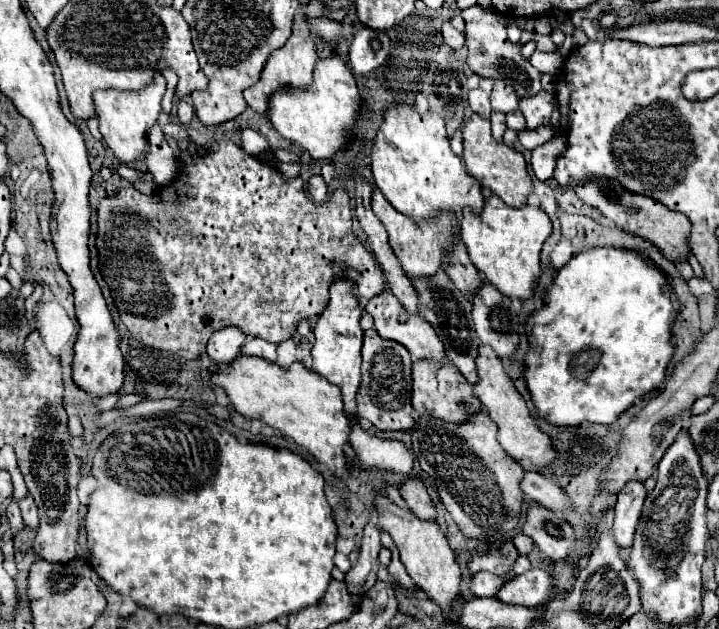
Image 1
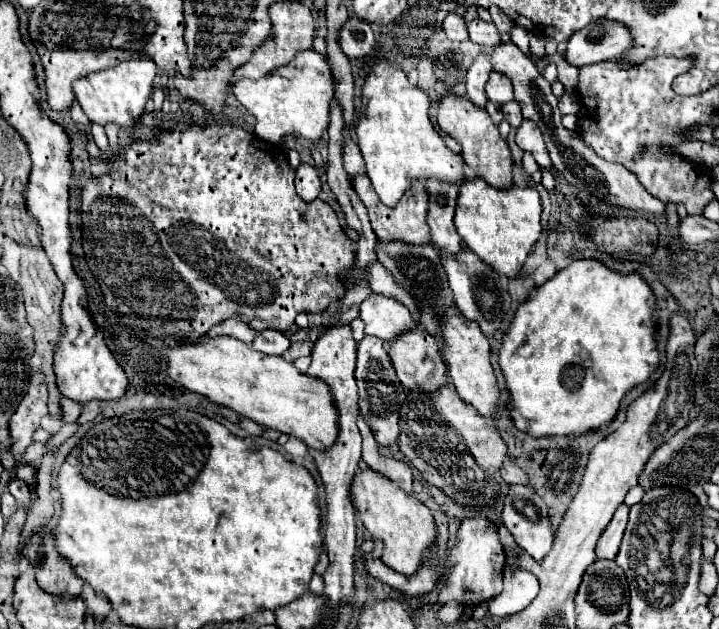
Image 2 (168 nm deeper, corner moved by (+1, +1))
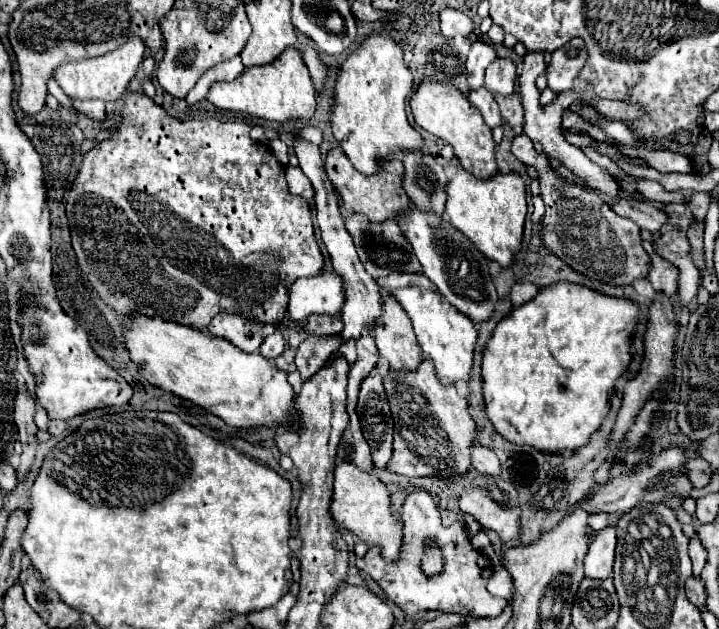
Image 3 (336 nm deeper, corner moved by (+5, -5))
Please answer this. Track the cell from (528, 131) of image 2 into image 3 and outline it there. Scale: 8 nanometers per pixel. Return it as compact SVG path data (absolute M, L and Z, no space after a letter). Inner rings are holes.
M517 135L511 151L521 163L537 169L541 195L547 207L543 215L543 243L557 257L563 257L563 261L575 271L613 285L629 285L635 279L647 277L651 261L643 249L641 229L633 221L619 217L597 193L587 193L581 185L561 183L553 173L549 159L535 151L533 141L529 141L527 135Z

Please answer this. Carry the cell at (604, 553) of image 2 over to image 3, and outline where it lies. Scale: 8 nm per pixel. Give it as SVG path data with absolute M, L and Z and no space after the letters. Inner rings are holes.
M603 527L591 539L589 551L585 555L585 577L605 579L613 569L613 553L615 553L615 527Z

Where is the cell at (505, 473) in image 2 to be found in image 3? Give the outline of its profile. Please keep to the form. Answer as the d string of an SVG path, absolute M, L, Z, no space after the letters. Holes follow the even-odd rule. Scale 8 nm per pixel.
M477 445L477 447L473 449L471 459L473 459L473 467L475 467L477 471L481 471L481 473L485 473L485 475L501 475L499 459L497 459L497 455L495 455L491 449L487 449L487 447L483 447L483 445Z

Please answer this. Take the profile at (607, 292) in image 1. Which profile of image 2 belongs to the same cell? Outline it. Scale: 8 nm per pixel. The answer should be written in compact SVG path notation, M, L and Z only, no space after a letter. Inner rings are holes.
M577 259L569 267L559 271L553 279L549 279L547 283L537 287L535 295L529 297L525 303L521 303L519 309L515 311L515 317L513 317L509 329L505 331L505 337L503 337L503 343L501 343L501 349L499 349L499 367L501 367L501 373L507 381L509 391L513 395L511 405L513 405L513 411L521 417L521 419L513 419L515 427L523 433L529 433L531 437L573 435L573 433L583 435L587 431L595 431L595 429L607 425L609 421L613 421L625 393L629 389L633 389L635 385L647 381L649 375L659 365L659 353L657 353L657 343L655 343L655 337L653 337L653 319L651 319L653 309L655 309L655 295L649 289L649 285L643 281L641 275L637 275L637 273L619 275L619 273L607 269L603 263L599 263L595 259Z

